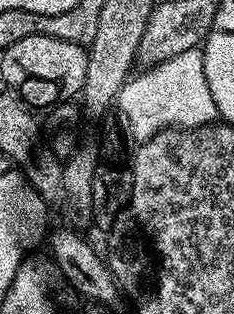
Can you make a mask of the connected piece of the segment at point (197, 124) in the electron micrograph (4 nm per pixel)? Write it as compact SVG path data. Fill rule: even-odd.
M196 47L162 64L146 67L126 80L115 104L125 115L124 123L132 139L134 136L137 142L144 142L165 128L204 128L218 119L215 98L211 98L211 86L207 86L207 70L203 70L204 61L204 51Z

